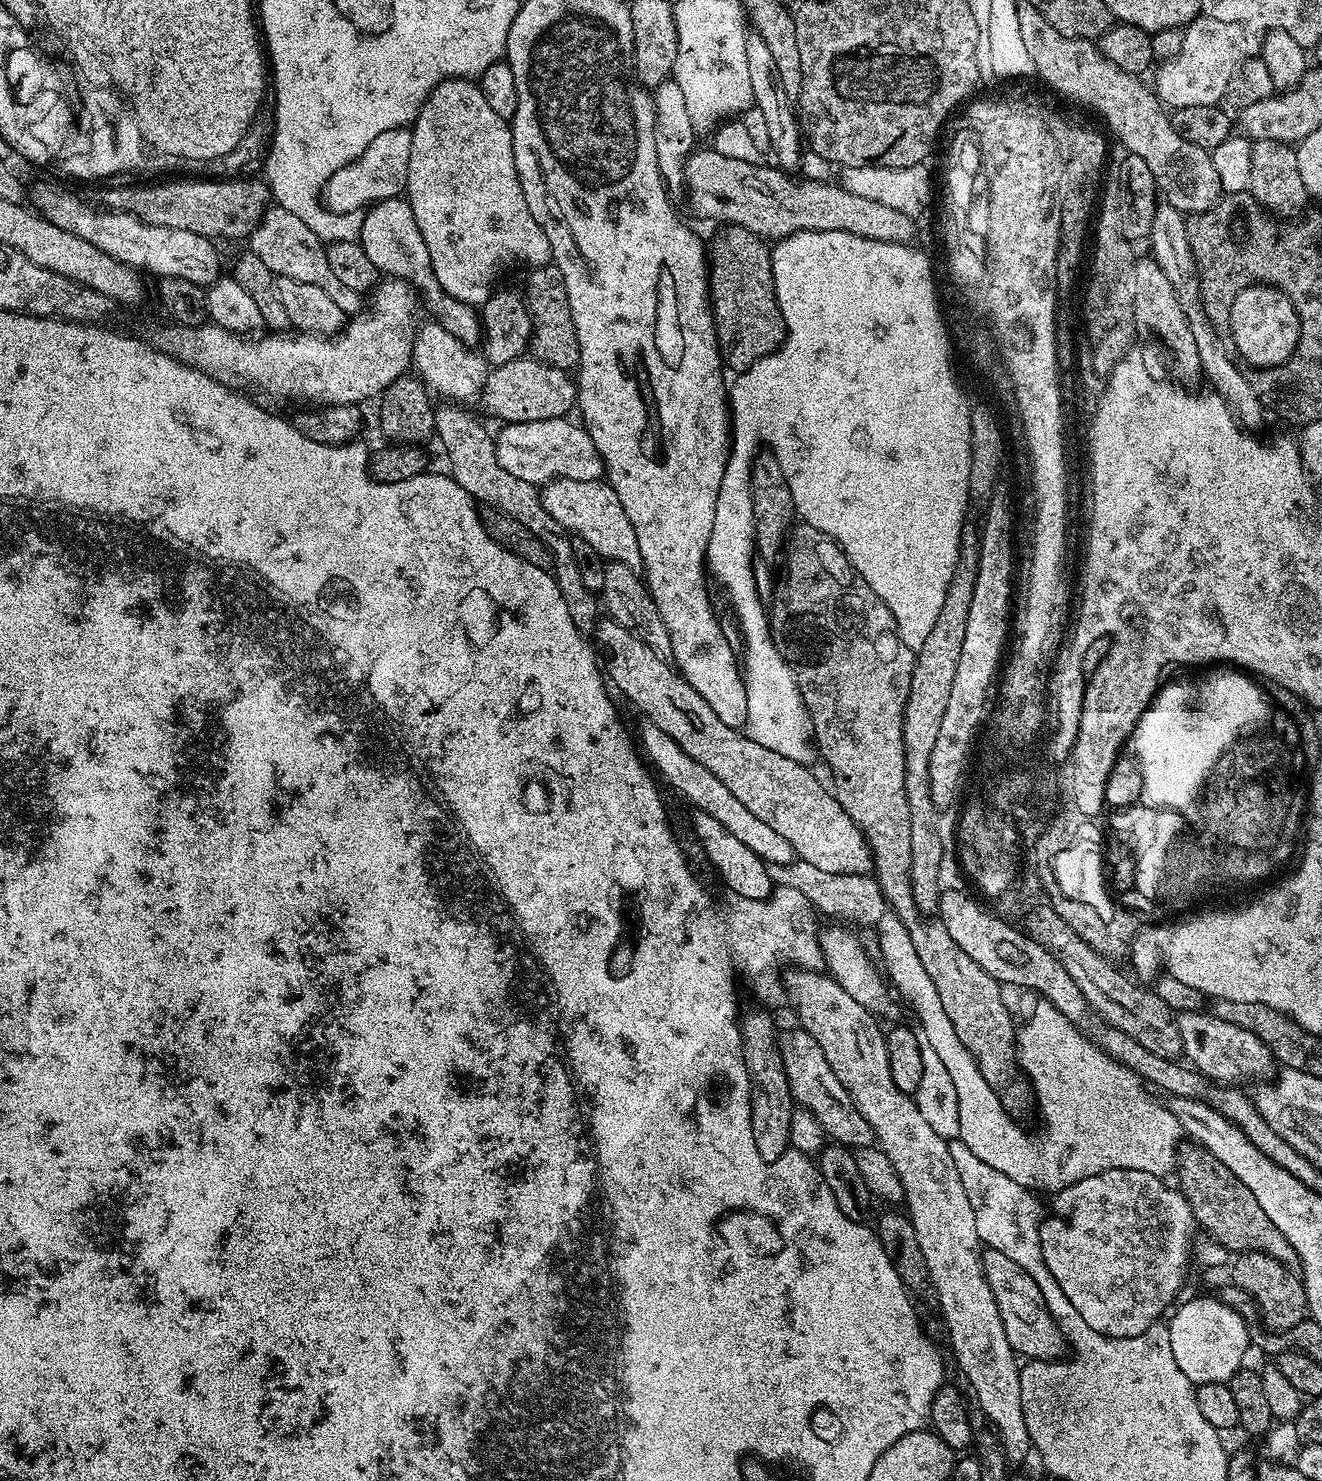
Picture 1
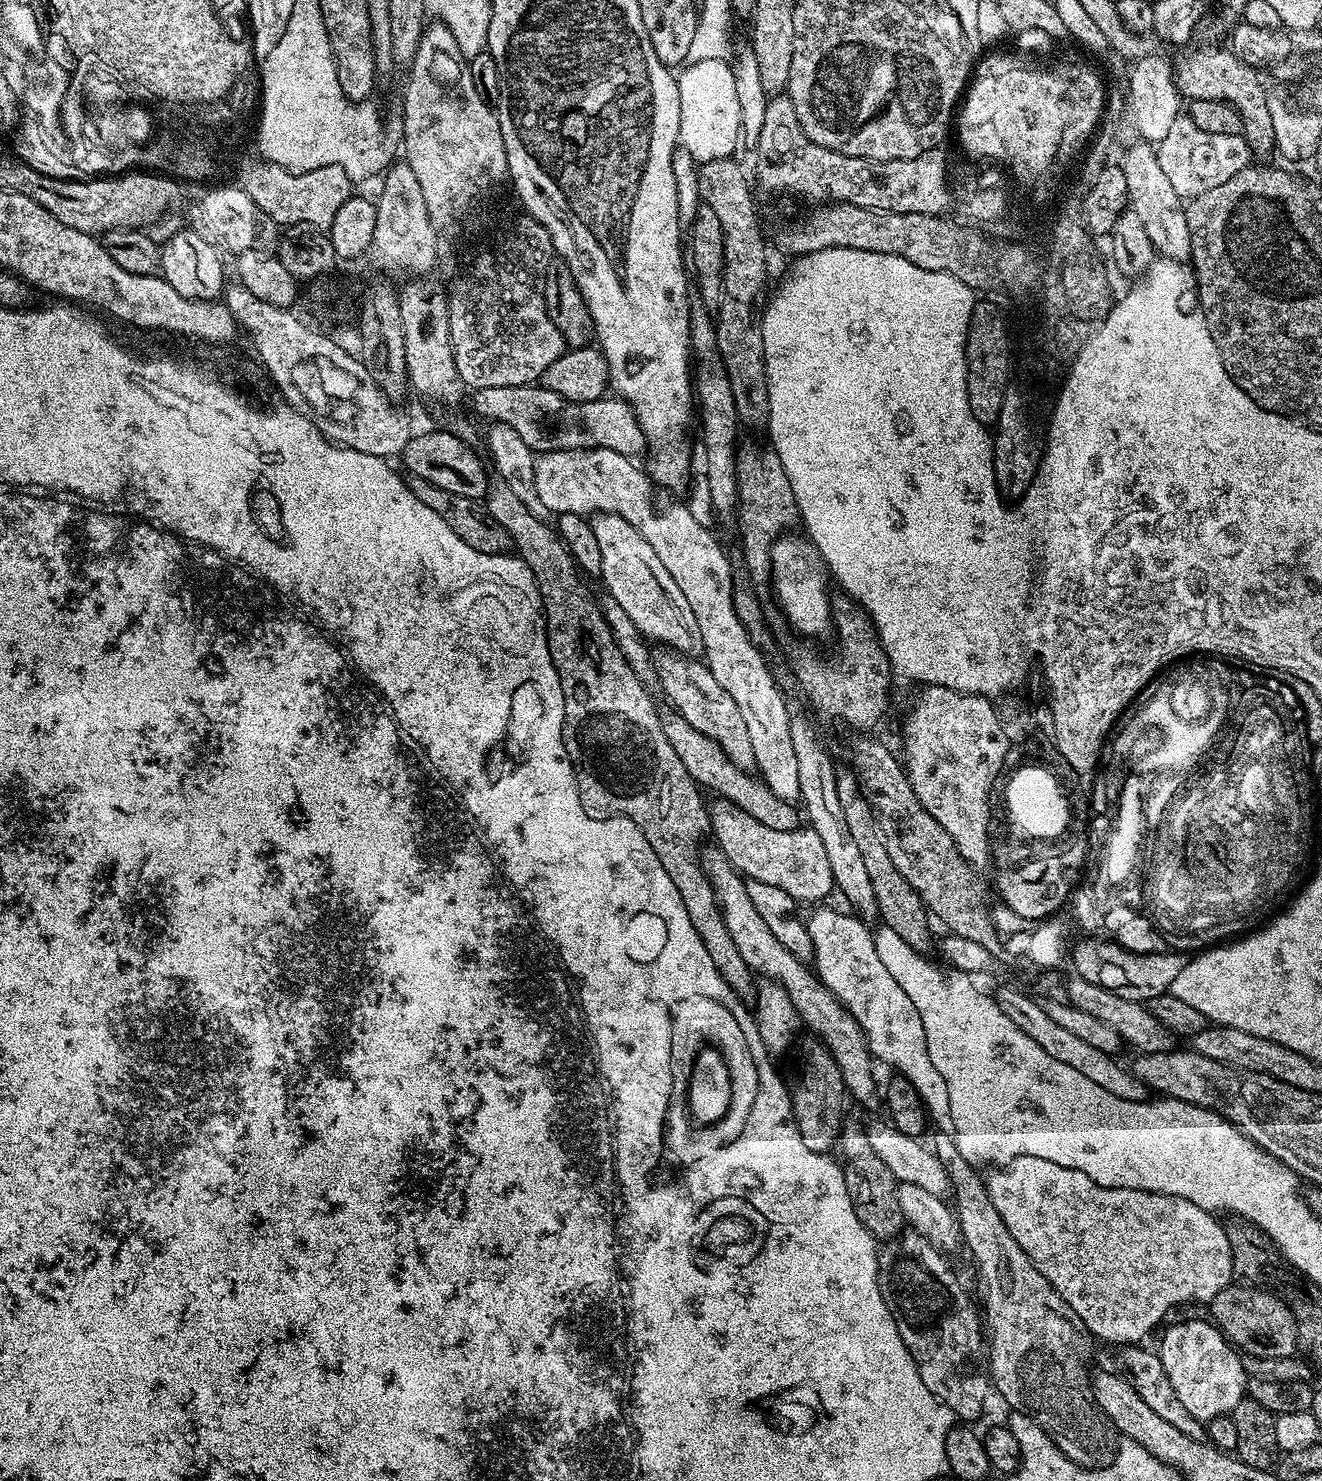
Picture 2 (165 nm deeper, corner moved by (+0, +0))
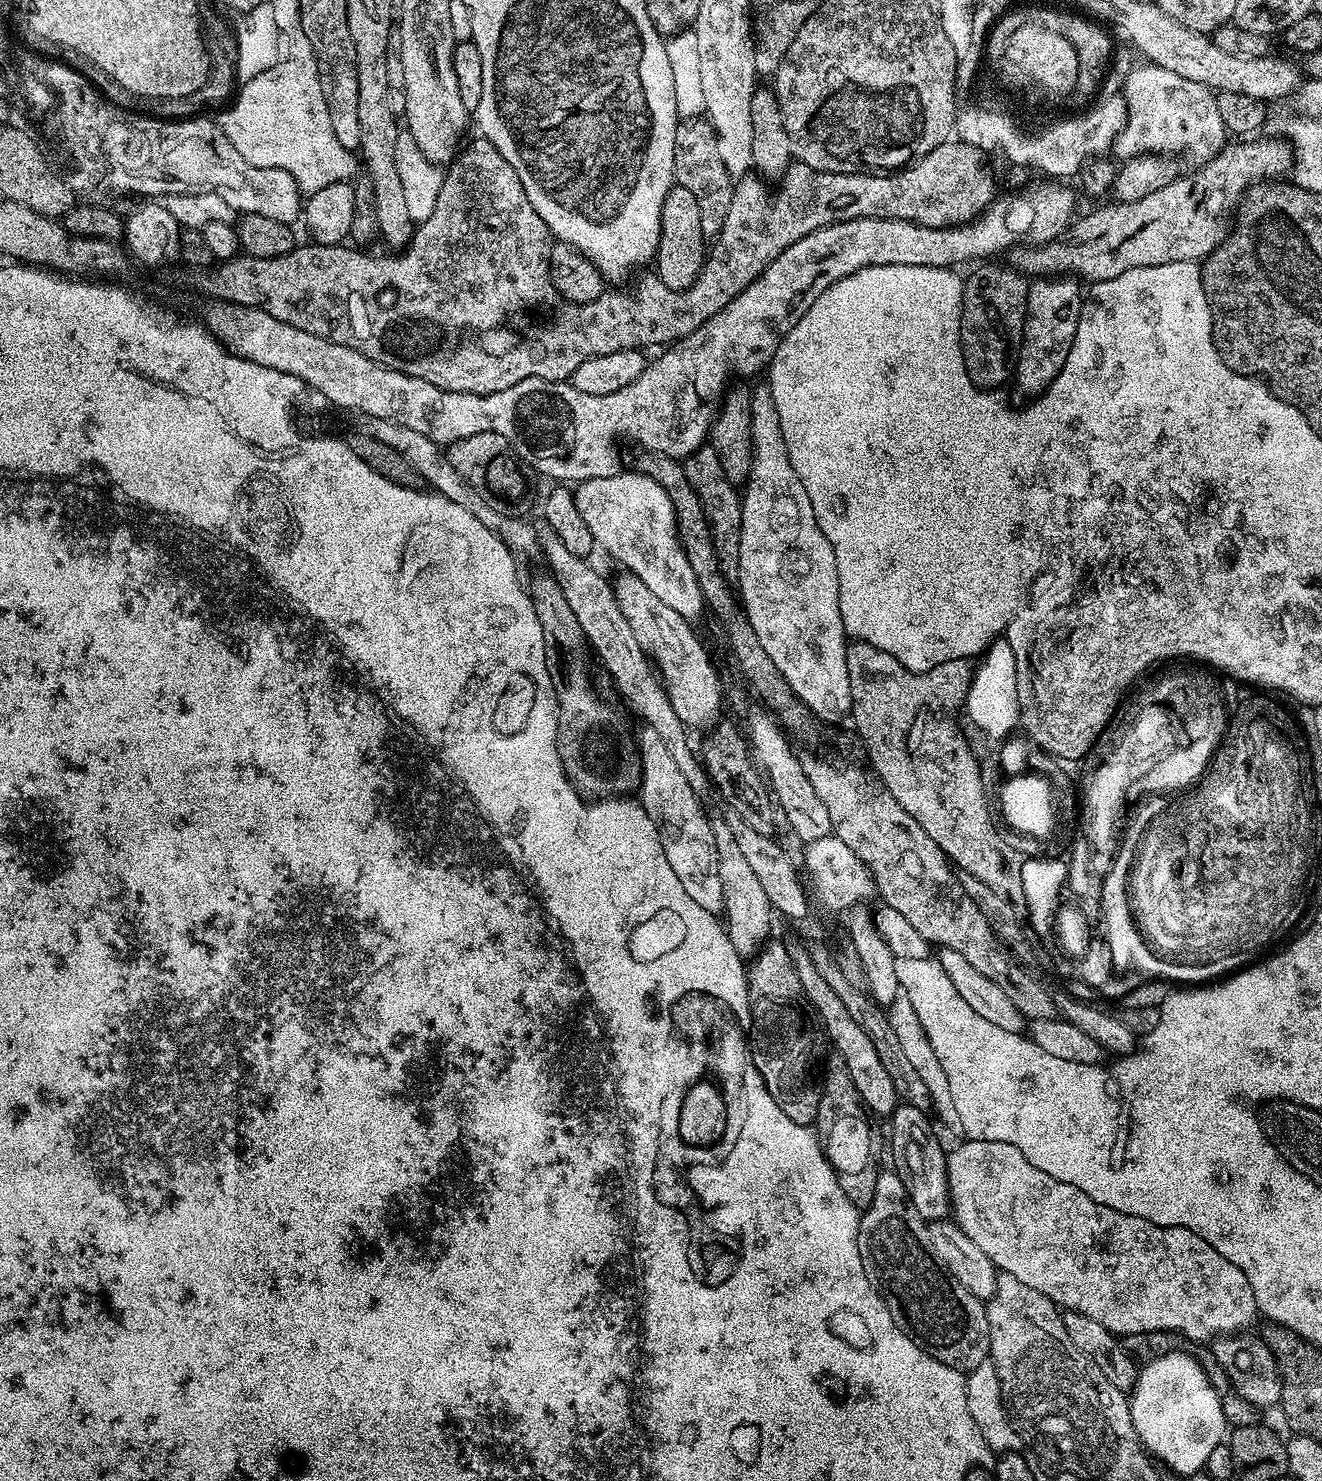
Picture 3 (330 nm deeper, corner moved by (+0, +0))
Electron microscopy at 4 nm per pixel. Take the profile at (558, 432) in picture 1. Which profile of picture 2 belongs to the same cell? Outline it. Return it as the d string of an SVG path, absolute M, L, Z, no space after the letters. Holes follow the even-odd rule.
M609 448L539 453L536 456L538 498L542 498L542 506L546 506L552 514L618 514L626 518L626 522L630 522L630 526L634 526L646 542L650 542L654 554L658 554L662 566L670 570L670 578L678 582L686 602L690 602L694 618L698 618L704 643L702 656L710 674L718 678L722 690L726 690L726 694L738 702L738 710L742 710L759 779L774 790L779 800L799 801L797 755L790 738L790 710L764 661L765 653L757 648L746 626L742 626L738 614L734 612L733 561L729 559L725 546L723 548L716 541L715 534L706 525L700 524L699 518L686 505L664 504L661 508L656 505L654 485L647 471L636 463L635 459Z

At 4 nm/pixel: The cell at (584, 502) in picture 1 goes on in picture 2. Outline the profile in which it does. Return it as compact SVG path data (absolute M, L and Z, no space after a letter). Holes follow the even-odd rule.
M598 512L591 517L592 529L602 553L602 570L599 579L604 580L603 591L626 610L630 622L648 642L657 640L665 649L678 652L682 656L696 658L703 653L702 630L690 602L686 602L678 582L670 578L670 570L662 566L658 554L642 534L626 518L609 512Z

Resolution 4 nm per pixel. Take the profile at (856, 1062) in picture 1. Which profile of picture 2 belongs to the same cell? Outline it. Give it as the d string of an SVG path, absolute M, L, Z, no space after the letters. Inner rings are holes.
M715 846L708 847L702 852L704 873L714 886L714 894L716 901L720 903L720 913L726 924L726 930L730 930L730 938L734 938L734 946L738 946L742 962L746 962L746 966L751 968L757 977L775 980L777 984L783 986L786 994L790 996L790 1002L794 1002L794 1010L800 1016L801 1025L805 1029L809 1028L812 1031L809 1033L830 1050L844 1079L845 1093L868 1108L874 1107L876 1104L876 1076L872 1073L874 1057L868 1049L864 1032L858 1026L858 1022L845 1010L843 1002L821 982L813 969L805 961L794 958L794 954L790 954L790 950L786 950L786 946L782 946L782 942L774 938L774 933L766 926L766 922L762 922L758 910L754 910L750 894L746 894L745 877L737 872L724 852Z

